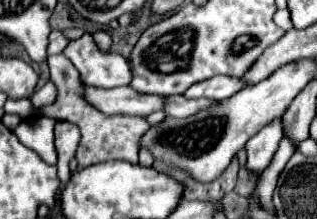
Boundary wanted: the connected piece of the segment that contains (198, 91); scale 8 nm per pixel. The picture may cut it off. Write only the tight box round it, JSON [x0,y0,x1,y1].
[183,75,241,99]

